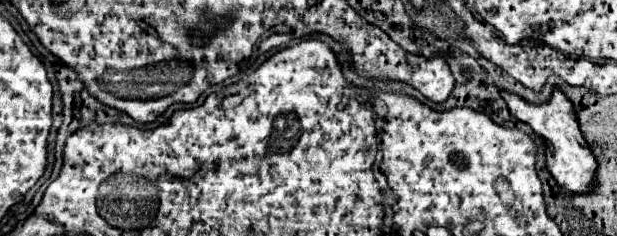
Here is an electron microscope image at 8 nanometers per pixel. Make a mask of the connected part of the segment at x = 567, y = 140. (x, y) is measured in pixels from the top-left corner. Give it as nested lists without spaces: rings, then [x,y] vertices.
[[[503,91],[501,93],[511,115],[517,117],[521,123],[527,123],[543,141],[547,147],[547,169],[549,173],[555,177],[555,181],[559,183],[559,187],[563,187],[567,193],[591,193],[595,187],[595,171],[597,171],[597,161],[593,151],[587,147],[587,141],[583,139],[577,119],[575,119],[575,111],[571,101],[561,93],[555,91],[551,101],[545,105],[531,105],[525,99]]]

